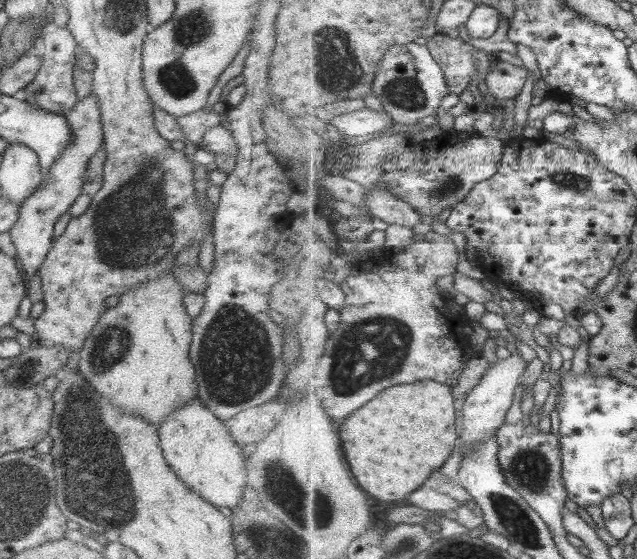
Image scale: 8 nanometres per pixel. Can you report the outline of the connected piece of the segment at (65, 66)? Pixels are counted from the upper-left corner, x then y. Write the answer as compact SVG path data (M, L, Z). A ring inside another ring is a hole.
M50 27L35 44L35 51L41 59L38 73L29 85L20 92L19 99L24 102L36 102L43 111L64 115L76 105L73 69L79 47L68 28Z

